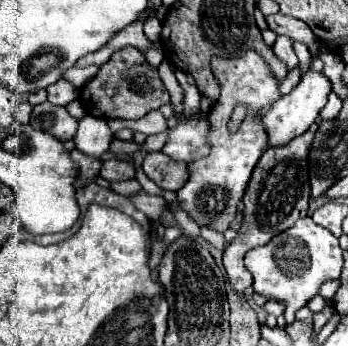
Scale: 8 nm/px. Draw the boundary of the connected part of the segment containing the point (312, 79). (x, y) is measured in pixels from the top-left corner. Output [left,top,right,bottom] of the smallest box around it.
[263,69,331,147]

